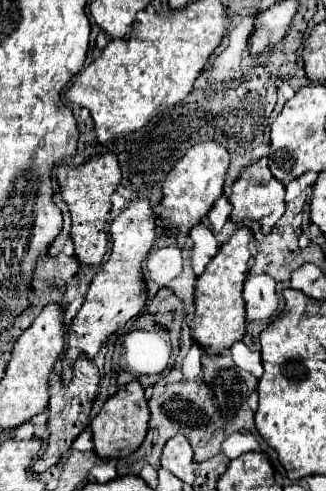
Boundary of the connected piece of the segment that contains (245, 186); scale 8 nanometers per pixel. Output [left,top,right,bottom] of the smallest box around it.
[228,157,284,235]

